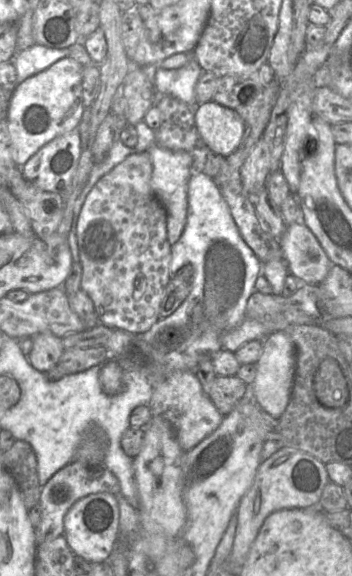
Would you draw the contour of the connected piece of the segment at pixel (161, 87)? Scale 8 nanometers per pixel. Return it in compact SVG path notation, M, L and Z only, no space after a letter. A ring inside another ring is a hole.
M193 56L186 65L178 69L160 66L143 66L142 69L152 80L157 93L170 95L196 107L195 85L204 71Z

